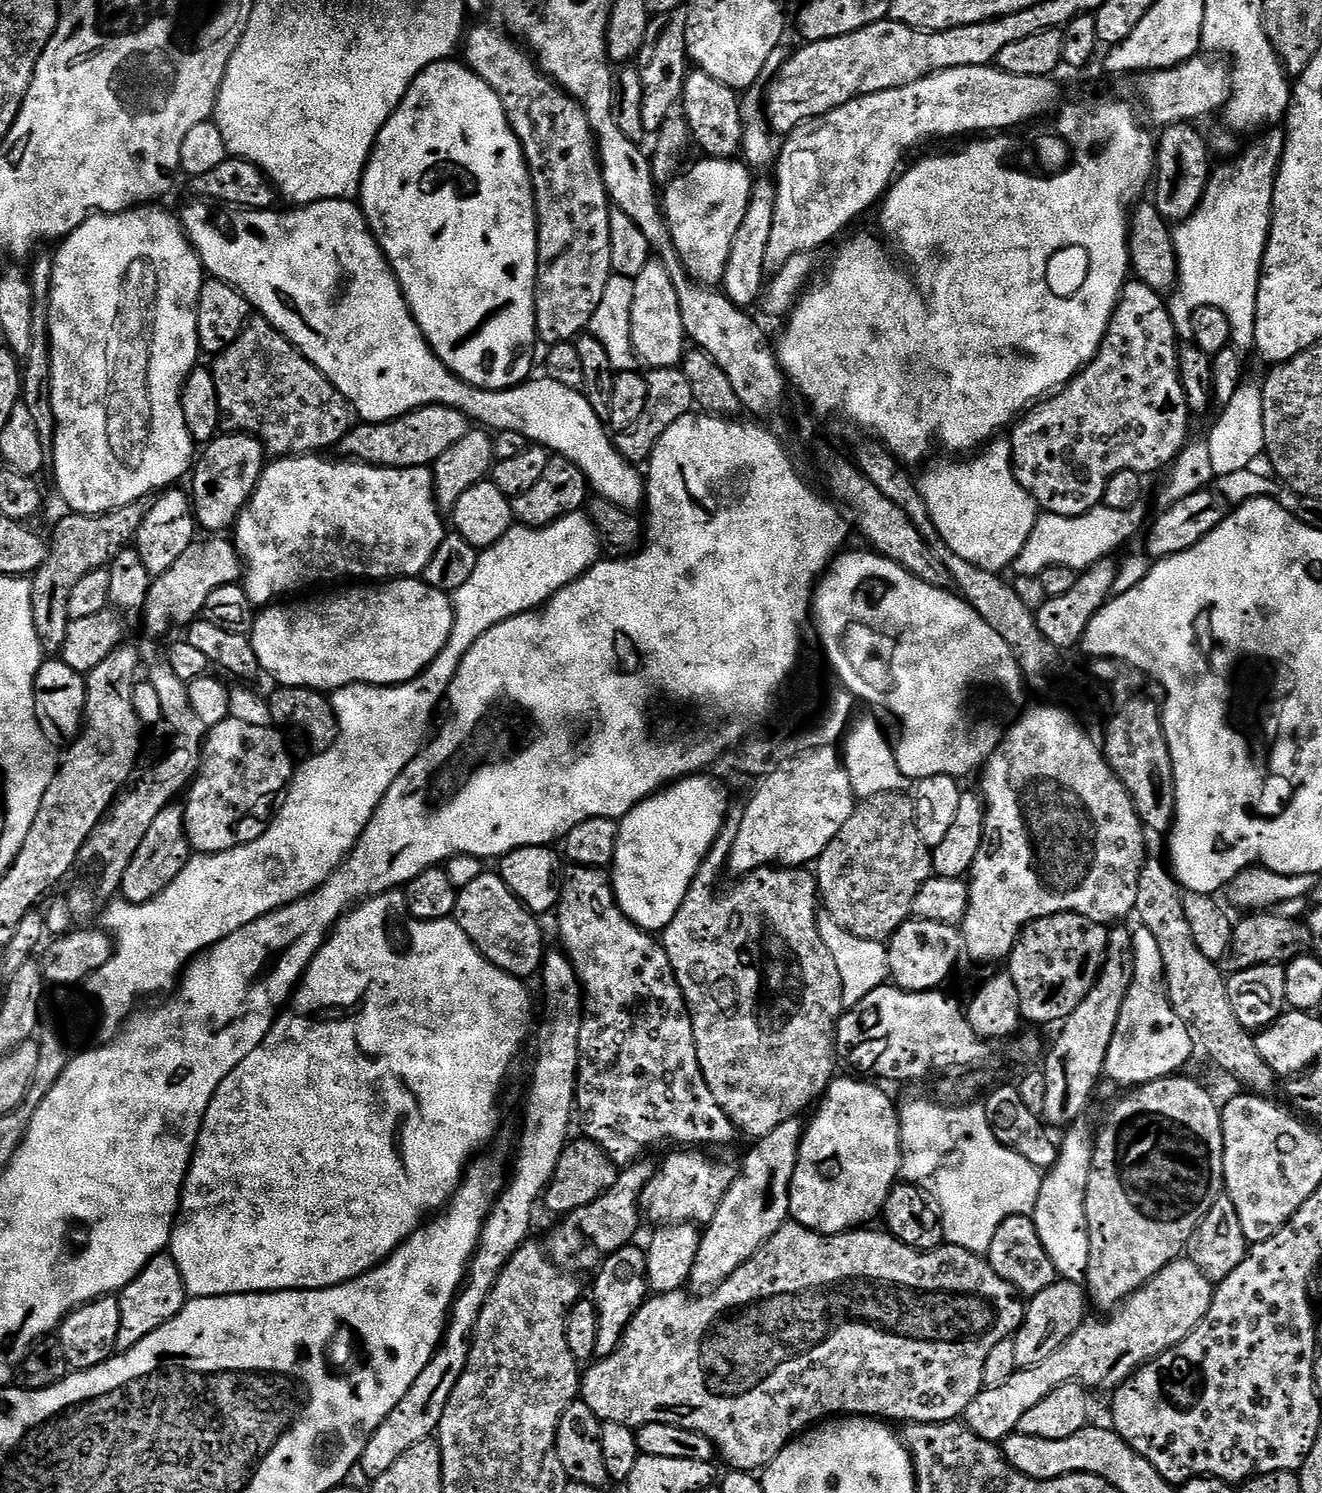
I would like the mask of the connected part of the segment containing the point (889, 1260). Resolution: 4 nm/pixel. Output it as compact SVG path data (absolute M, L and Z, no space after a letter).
M789 1222L783 1224L747 1262L742 1266L738 1266L738 1270L734 1270L734 1274L730 1274L730 1278L726 1278L717 1288L711 1289L707 1294L696 1294L696 1297L691 1300L690 1297L684 1296L685 1293L683 1291L665 1292L663 1294L653 1295L651 1298L645 1300L642 1307L638 1310L638 1314L634 1314L634 1318L630 1322L628 1329L624 1331L624 1337L620 1339L620 1344L614 1350L614 1354L597 1359L591 1365L593 1368L589 1372L585 1371L583 1373L580 1382L580 1396L586 1402L586 1406L590 1406L590 1410L594 1410L594 1414L601 1422L618 1422L622 1426L633 1430L650 1422L666 1422L670 1426L682 1426L682 1430L694 1430L698 1434L705 1436L711 1442L713 1449L718 1450L718 1456L721 1456L729 1464L727 1466L729 1469L738 1472L751 1472L753 1474L759 1473L761 1470L767 1468L771 1460L793 1438L801 1435L805 1430L813 1427L813 1425L823 1421L825 1418L836 1418L841 1414L847 1414L849 1416L871 1416L885 1422L900 1420L899 1422L907 1422L909 1424L946 1424L959 1421L964 1415L966 1406L970 1406L970 1402L974 1402L974 1398L980 1392L983 1367L986 1366L986 1358L990 1354L990 1350L993 1350L994 1346L1003 1340L1015 1337L1016 1331L1024 1323L1025 1301L1022 1299L1021 1293L1017 1292L1014 1286L1010 1286L1010 1282L1006 1282L1006 1278L998 1278L998 1274L994 1274L994 1270L989 1266L987 1259L981 1253L962 1250L962 1246L954 1246L947 1242L941 1244L938 1248L930 1249L929 1252L920 1252L917 1248L911 1248L903 1244L902 1241L896 1240L886 1230L879 1230L880 1232L864 1231L868 1230L849 1230L847 1232L825 1234L815 1232L813 1228L807 1228L801 1224Z

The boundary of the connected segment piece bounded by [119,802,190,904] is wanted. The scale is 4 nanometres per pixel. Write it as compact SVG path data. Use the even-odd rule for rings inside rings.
M173 802L166 806L166 810L162 810L162 814L158 814L158 818L154 818L146 838L142 838L138 854L134 854L130 866L126 866L119 895L130 904L150 902L158 894L162 894L162 890L166 890L166 886L170 886L170 882L174 882L178 874L182 874L189 859L190 845L184 829L184 810L179 803Z

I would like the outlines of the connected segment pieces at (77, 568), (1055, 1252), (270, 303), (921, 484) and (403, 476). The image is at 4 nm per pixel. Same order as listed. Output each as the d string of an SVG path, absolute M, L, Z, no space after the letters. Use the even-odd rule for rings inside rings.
M151 499L139 500L130 506L122 506L97 516L69 511L68 516L57 522L56 530L50 535L48 556L30 580L34 630L38 630L40 647L45 653L63 653L66 630L70 623L70 593L74 591L74 586L78 586L79 580L86 578L86 574L107 568L114 556L135 541L138 526L142 526L142 518L146 518L151 505Z
M1081 1118L1072 1123L1064 1133L1064 1141L1059 1141L1060 1153L1056 1165L1047 1169L1046 1175L1040 1182L1040 1193L1036 1203L1034 1219L1038 1238L1042 1238L1042 1246L1046 1254L1050 1254L1050 1262L1054 1262L1057 1277L1062 1280L1083 1281L1088 1274L1090 1262L1090 1234L1086 1222L1086 1186L1090 1182L1090 1166L1092 1165L1092 1150L1094 1147L1094 1128L1088 1118Z
M200 198L193 199L193 201L193 204L185 206L184 213L179 213L178 219L184 225L184 233L195 244L196 252L200 255L200 261L204 263L205 273L213 280L221 280L237 288L248 299L249 305L259 315L263 316L268 323L274 325L348 399L353 413L361 421L377 424L378 422L386 422L399 416L405 416L415 408L425 408L431 404L450 406L454 410L458 410L462 415L467 416L469 421L476 423L477 420L480 423L477 425L481 429L491 430L493 433L514 430L526 437L532 444L542 444L548 449L549 453L564 456L570 462L574 462L582 470L582 474L586 474L589 489L601 500L609 500L629 510L639 509L639 504L641 507L645 503L646 480L642 475L641 469L629 462L629 460L622 458L622 454L616 449L613 437L610 435L605 421L598 414L594 414L594 406L590 406L590 402L584 396L583 391L575 392L570 390L570 386L562 386L562 382L554 382L547 378L541 378L541 380L532 378L525 383L517 384L514 388L503 388L497 392L486 390L473 384L467 384L465 380L454 375L436 357L434 350L428 345L427 338L422 334L418 322L412 316L412 311L408 308L404 291L400 289L400 283L394 274L394 270L388 265L388 259L384 257L384 252L380 248L379 242L372 237L371 232L368 230L368 220L364 217L364 211L360 209L359 203L352 200L320 200L317 204L293 207L291 209L293 212L276 212L277 210L241 210L235 206L213 206Z
M1000 439L989 440L983 445L982 451L976 454L981 456L973 455L968 458L973 460L965 464L936 464L918 476L918 487L930 510L930 518L946 546L950 546L958 558L966 558L966 562L997 574L1011 569L1018 554L1022 554L1022 546L1026 546L1026 538L1030 538L1038 515L1036 499L1020 485L1012 469L1011 439Z
M305 454L302 456L286 456L276 458L263 469L260 481L253 490L234 525L234 543L240 551L240 559L244 561L244 574L242 587L253 606L268 606L279 601L287 592L300 592L311 584L320 584L323 580L348 580L353 576L356 582L387 582L401 578L419 577L434 558L434 550L444 540L446 535L446 520L442 517L442 510L436 505L436 495L432 485L431 467L426 468L382 468L374 464L357 462L351 458L335 458L336 460L323 460L320 454Z

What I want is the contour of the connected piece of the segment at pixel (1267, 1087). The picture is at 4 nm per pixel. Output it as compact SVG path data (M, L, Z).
M1152 858L1145 859L1144 868L1140 871L1138 878L1138 900L1136 902L1135 919L1140 919L1139 923L1158 942L1158 950L1162 954L1164 963L1164 987L1168 993L1168 1001L1172 1004L1172 1009L1186 1022L1186 1026L1192 1032L1192 1043L1197 1049L1200 1048L1225 1072L1228 1076L1233 1076L1241 1084L1245 1093L1253 1096L1271 1097L1272 1091L1276 1088L1278 1077L1266 1062L1262 1062L1262 1054L1258 1054L1256 1038L1253 1033L1238 1022L1234 1015L1234 1010L1230 1007L1230 998L1228 997L1228 982L1225 973L1219 972L1217 965L1202 950L1198 950L1198 945L1194 943L1194 938L1190 934L1190 926L1186 922L1186 910L1184 909L1184 896L1182 889L1176 882L1175 876L1167 867L1164 868L1158 861Z

